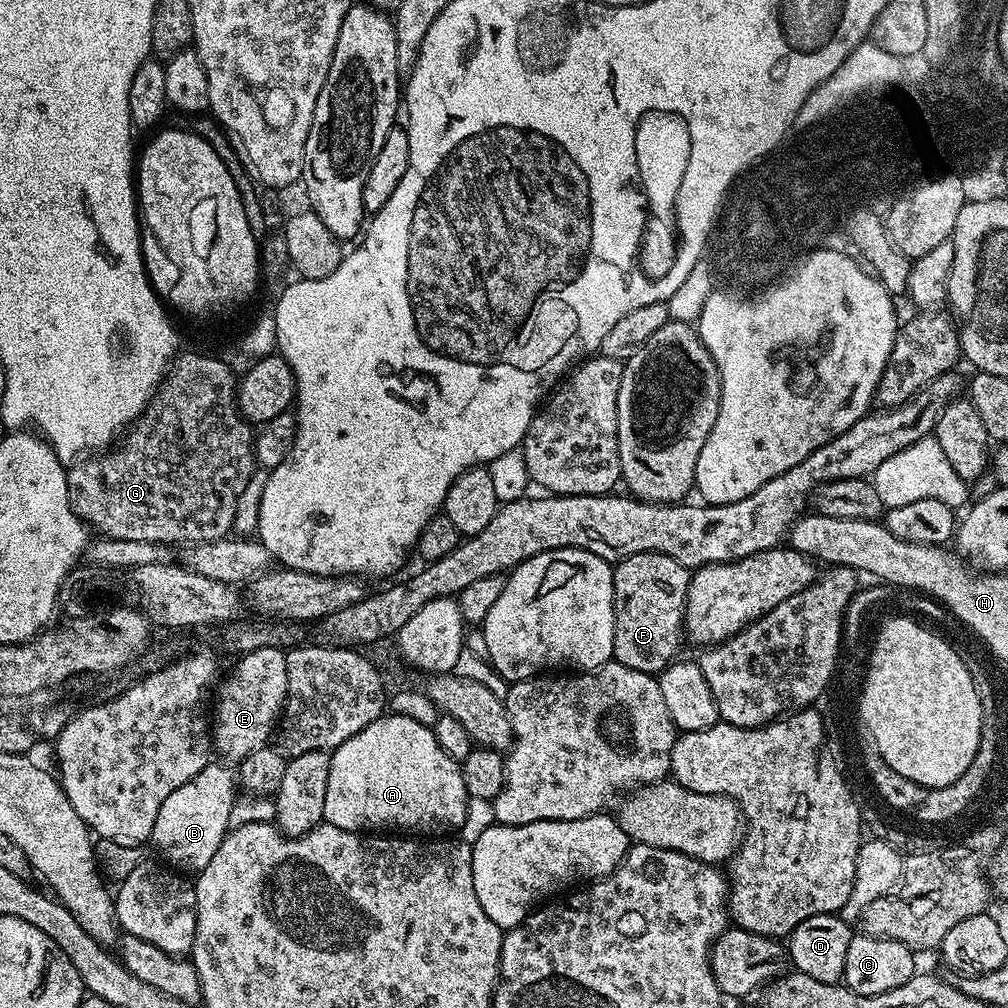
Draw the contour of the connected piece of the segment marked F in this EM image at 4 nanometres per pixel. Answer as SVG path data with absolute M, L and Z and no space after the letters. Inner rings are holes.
M643 552L642 554L634 554L630 558L626 558L625 560L619 561L612 569L612 585L614 586L614 614L616 617L614 618L614 650L612 651L612 660L615 663L621 664L622 666L630 666L630 670L638 670L639 672L650 672L653 674L659 674L664 671L665 668L668 667L669 664L673 663L677 659L678 653L676 651L680 648L680 636L682 640L682 633L685 631L684 627L684 607L686 606L686 598L688 597L688 582L690 579L690 569L686 566L682 566L682 562L674 562L674 558L670 558L666 554L658 554L657 552Z

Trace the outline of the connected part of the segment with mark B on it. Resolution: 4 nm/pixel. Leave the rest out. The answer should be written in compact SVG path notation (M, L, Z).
M210 762L203 770L199 771L190 781L183 783L178 789L170 794L158 810L157 821L154 822L151 843L155 845L160 857L169 867L178 869L182 872L192 871L192 874L199 873L210 864L228 834L231 824L229 822L230 814L236 801L235 792L238 792L238 774L237 771L227 763Z

